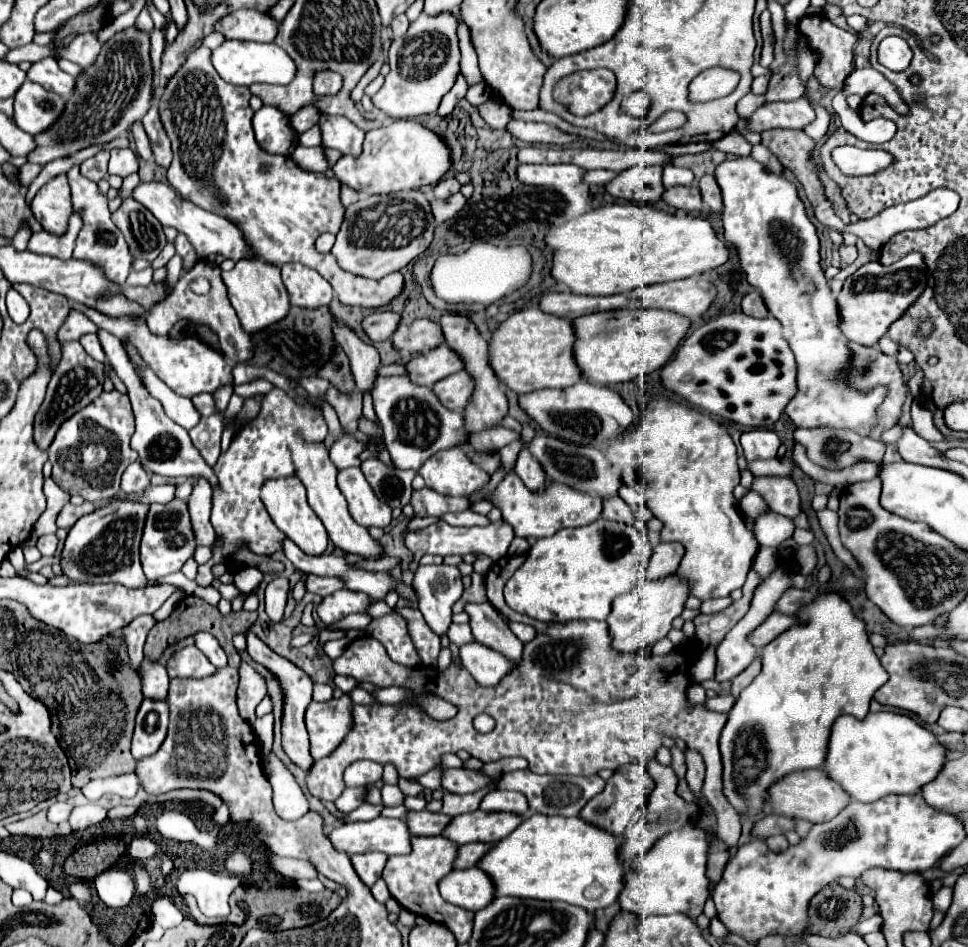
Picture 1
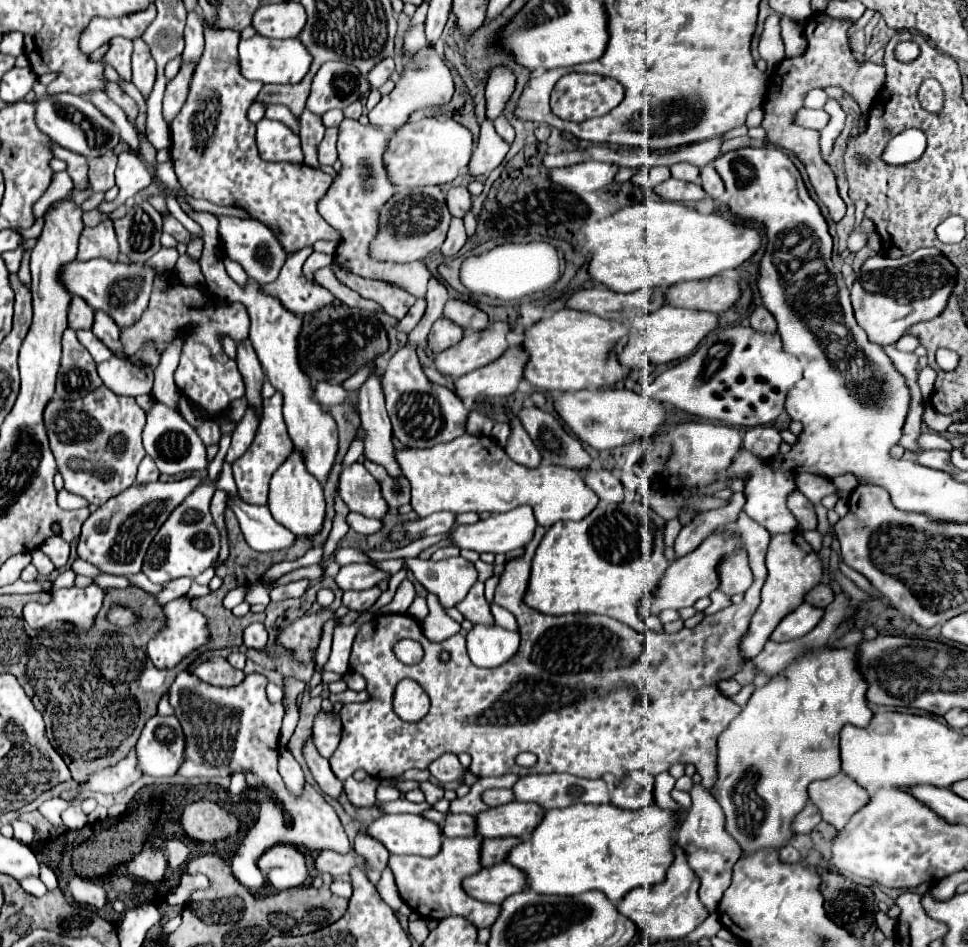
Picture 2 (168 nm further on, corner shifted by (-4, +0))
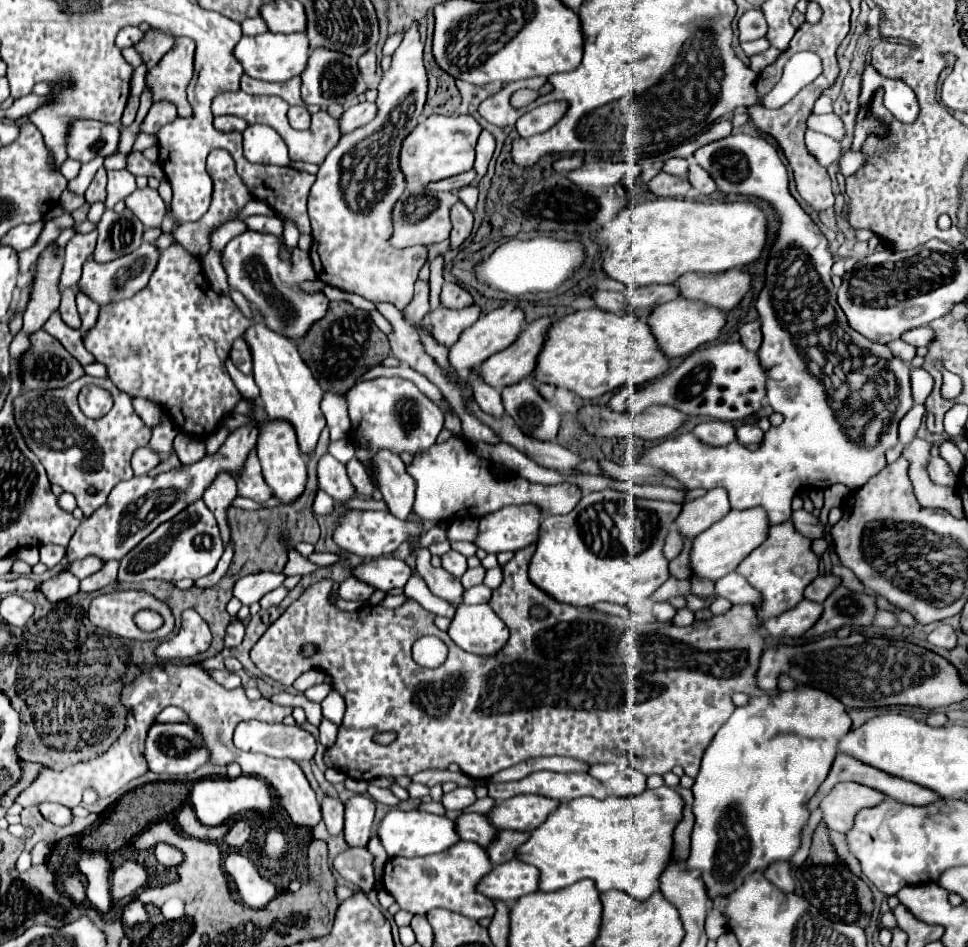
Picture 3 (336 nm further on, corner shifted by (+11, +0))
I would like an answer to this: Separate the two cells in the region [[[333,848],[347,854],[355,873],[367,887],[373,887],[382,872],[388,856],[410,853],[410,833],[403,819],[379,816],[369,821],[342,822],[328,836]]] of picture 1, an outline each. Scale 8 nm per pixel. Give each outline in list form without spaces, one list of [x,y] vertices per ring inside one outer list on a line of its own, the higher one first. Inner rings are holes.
[[[382,816],[369,821],[342,822],[329,833],[328,842],[349,858],[369,852],[394,856],[411,851],[406,821]]]
[[[369,852],[350,857],[355,873],[367,887],[373,887],[378,879],[382,878],[382,872],[388,855],[380,852]]]

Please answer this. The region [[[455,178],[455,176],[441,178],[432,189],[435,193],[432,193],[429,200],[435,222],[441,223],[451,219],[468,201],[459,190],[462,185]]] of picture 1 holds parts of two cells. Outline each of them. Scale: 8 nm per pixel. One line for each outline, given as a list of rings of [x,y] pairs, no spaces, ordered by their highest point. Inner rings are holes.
[[[445,177],[441,178],[439,183],[434,186],[432,189],[432,196],[434,198],[447,198],[451,195],[460,192],[460,188],[462,185],[460,185],[459,181],[455,179],[456,177]]]
[[[457,192],[447,198],[434,198],[431,196],[429,200],[432,215],[435,217],[435,222],[438,223],[445,222],[451,219],[452,216],[457,215],[468,201],[461,192]]]

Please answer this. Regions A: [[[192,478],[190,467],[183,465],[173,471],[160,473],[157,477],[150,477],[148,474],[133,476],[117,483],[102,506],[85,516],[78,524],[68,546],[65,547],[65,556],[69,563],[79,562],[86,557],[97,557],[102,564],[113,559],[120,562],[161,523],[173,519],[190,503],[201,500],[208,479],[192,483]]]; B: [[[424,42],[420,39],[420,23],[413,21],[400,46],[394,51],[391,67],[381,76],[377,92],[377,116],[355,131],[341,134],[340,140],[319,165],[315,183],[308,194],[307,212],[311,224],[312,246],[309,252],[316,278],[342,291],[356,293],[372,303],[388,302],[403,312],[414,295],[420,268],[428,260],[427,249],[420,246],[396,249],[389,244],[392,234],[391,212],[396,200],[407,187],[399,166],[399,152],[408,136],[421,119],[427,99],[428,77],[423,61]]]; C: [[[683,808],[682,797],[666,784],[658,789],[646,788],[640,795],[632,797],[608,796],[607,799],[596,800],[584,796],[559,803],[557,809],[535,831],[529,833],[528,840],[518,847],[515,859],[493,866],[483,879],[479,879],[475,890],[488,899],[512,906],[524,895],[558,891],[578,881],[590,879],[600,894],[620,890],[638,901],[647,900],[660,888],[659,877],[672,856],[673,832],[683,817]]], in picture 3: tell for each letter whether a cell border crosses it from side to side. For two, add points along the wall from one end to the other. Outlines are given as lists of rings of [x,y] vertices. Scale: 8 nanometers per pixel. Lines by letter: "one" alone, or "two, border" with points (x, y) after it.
A: one
B: one
C: two, border (515, 859), (518, 858), (528, 862), (537, 870), (537, 889), (539, 891)

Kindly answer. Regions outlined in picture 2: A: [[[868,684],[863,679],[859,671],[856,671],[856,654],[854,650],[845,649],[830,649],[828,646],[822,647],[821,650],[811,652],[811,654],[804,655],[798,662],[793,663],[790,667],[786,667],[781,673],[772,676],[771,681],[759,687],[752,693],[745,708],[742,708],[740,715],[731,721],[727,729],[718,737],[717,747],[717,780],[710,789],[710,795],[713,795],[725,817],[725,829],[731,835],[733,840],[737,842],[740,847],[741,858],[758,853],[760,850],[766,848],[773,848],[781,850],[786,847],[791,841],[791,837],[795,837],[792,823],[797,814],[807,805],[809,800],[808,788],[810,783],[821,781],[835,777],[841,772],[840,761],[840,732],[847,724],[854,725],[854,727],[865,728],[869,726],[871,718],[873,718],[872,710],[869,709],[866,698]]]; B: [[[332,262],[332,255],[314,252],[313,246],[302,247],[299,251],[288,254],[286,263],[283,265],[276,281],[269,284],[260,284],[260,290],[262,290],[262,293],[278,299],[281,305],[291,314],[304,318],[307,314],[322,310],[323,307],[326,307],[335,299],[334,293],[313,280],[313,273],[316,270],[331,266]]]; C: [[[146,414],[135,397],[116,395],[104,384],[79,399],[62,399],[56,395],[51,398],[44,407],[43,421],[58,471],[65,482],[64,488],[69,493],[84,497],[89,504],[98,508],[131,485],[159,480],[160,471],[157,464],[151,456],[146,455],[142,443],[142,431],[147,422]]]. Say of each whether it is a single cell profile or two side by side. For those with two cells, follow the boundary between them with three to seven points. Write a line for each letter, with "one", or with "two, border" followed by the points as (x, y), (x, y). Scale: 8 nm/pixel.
A: one
B: two, border (314, 252), (302, 265), (302, 272), (312, 280)
C: two, border (145, 454), (137, 466), (136, 483)

